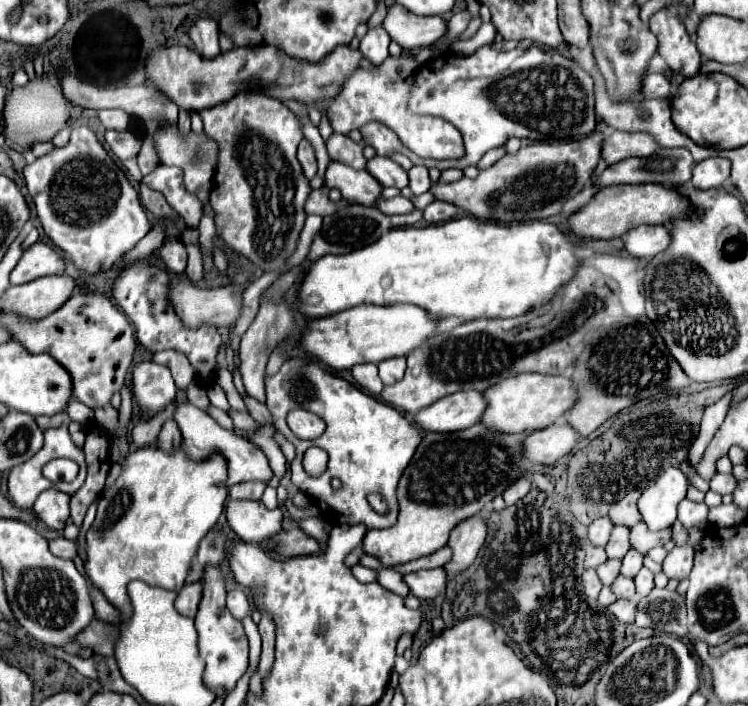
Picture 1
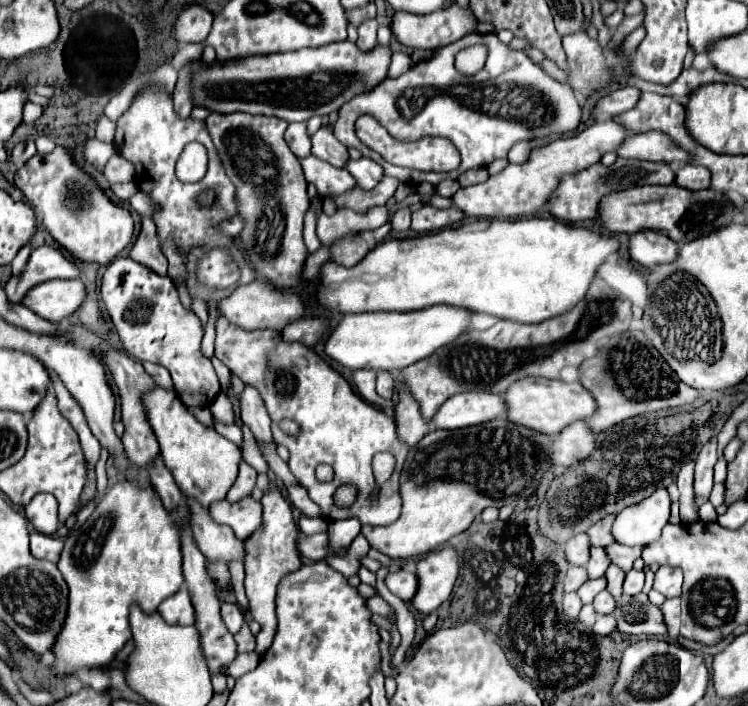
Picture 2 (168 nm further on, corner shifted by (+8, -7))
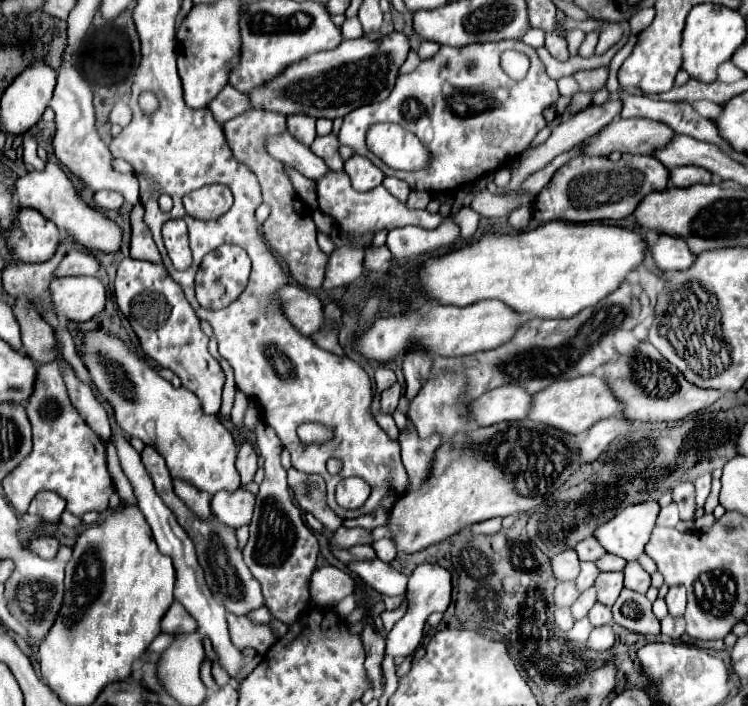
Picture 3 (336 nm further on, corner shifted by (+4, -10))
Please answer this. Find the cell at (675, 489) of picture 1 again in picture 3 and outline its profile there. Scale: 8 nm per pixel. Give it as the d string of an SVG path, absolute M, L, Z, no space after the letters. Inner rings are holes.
M655 501L629 505L611 521L597 527L595 537L607 553L623 557L625 561L637 559L655 527L657 513L659 505Z

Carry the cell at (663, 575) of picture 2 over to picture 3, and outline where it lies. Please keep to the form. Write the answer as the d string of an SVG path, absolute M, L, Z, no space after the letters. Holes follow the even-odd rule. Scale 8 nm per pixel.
M669 587L669 593L667 593L665 601L667 601L667 607L669 607L669 615L671 617L681 617L685 613L687 595L685 595L683 587Z

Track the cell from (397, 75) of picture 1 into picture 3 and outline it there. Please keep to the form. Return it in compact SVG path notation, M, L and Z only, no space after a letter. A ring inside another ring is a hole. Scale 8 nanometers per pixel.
M377 123L367 133L367 147L391 169L415 171L427 163L427 149L399 125Z

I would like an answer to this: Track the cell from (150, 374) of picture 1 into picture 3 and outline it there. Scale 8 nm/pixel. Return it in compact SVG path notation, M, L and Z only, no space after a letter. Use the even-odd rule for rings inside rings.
M145 447L143 455L143 465L155 485L157 495L163 499L163 503L175 513L177 521L181 523L181 527L187 531L187 535L191 537L191 541L195 543L195 551L199 557L199 565L205 571L205 581L211 587L215 599L233 615L247 615L255 609L259 609L263 605L263 593L261 593L261 585L259 581L251 575L249 567L243 561L241 549L239 549L239 541L235 535L233 527L227 527L225 523L213 519L199 519L199 515L195 515L175 493L173 493L173 483L171 483L171 475L165 467L165 459L161 455L157 455L157 451L153 447Z

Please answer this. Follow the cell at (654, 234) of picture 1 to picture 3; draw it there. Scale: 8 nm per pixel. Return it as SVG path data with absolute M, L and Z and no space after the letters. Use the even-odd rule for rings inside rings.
M659 235L651 245L651 255L661 271L685 271L695 261L695 255L689 251L687 243L671 235Z

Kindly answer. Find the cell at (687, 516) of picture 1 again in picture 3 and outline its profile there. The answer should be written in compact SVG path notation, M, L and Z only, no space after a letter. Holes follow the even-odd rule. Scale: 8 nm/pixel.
M711 473L707 475L701 475L699 479L695 479L695 495L697 495L697 505L703 507L707 495L709 495L709 489L711 489Z

